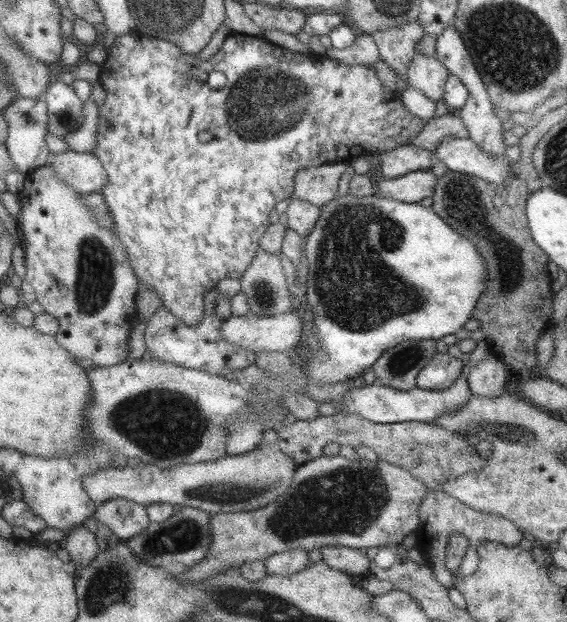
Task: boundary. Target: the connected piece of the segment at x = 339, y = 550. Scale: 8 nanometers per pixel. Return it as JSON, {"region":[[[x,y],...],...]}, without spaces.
{"region":[[[325,546],[320,548],[322,561],[332,570],[339,570],[347,575],[368,575],[369,559],[359,549],[343,546]]]}

